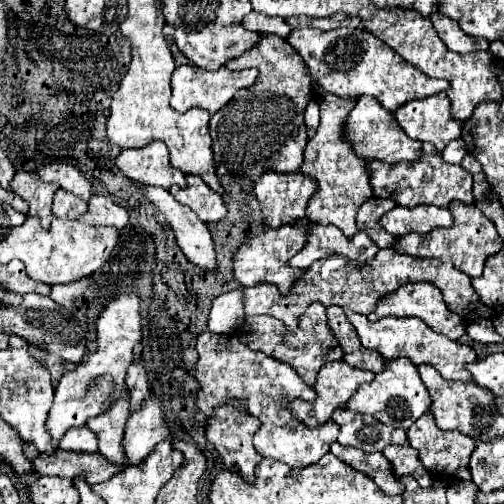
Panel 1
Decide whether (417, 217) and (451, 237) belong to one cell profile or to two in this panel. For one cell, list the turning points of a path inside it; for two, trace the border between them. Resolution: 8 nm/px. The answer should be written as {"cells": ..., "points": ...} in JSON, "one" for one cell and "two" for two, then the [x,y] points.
{"cells":"two","points":[[395,237],[404,236],[406,234],[411,233],[425,235],[428,232],[434,231],[436,228],[450,228],[450,226],[454,225],[452,208]]}

